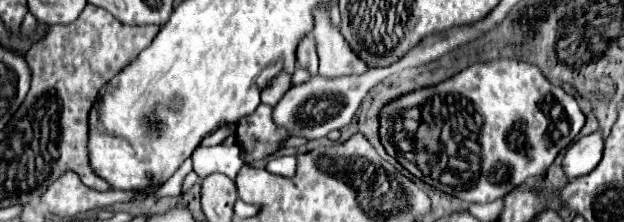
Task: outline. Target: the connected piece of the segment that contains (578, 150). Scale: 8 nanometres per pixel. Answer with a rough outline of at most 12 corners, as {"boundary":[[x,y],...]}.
{"boundary":[[600,130],[572,144],[562,160],[568,178],[592,172],[602,160]]}

